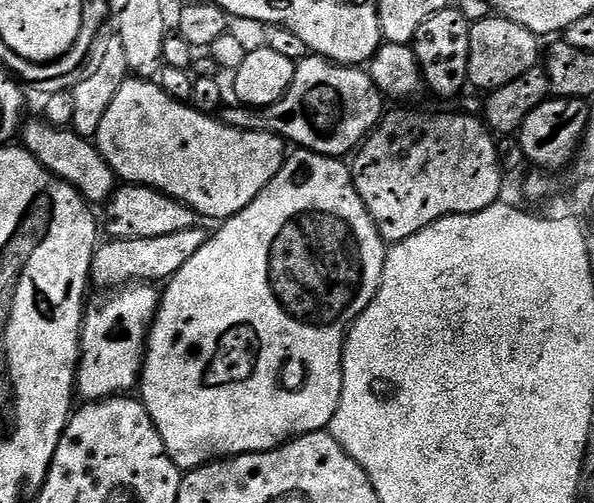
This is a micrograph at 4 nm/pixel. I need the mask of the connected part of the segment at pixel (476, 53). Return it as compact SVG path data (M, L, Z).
M490 16L472 23L469 28L469 39L471 40L471 56L469 57L469 86L485 90L484 92L492 92L501 86L511 84L519 76L523 76L523 72L534 69L539 62L539 54L537 58L537 42L538 35L533 34L527 28L523 28L519 24L515 24L511 20L500 16Z

